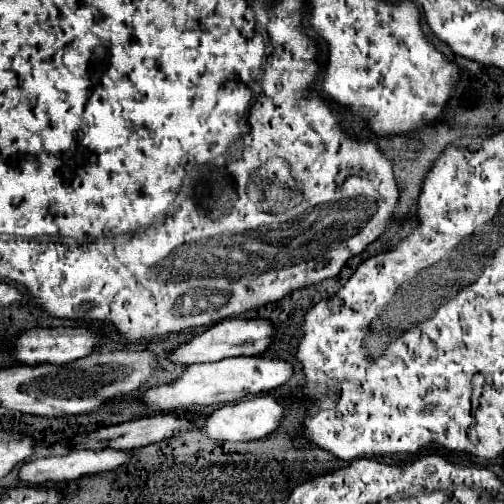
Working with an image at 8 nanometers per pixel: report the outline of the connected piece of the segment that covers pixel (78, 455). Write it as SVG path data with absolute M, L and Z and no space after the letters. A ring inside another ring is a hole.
M80 449L70 451L62 457L36 459L22 465L18 477L24 483L40 485L46 481L74 481L84 475L104 473L118 469L120 465L132 461L132 451L124 449Z

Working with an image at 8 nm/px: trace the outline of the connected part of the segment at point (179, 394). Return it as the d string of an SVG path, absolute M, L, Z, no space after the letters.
M228 357L214 363L190 365L176 381L162 387L154 387L144 393L144 401L154 407L156 413L190 409L196 405L218 405L238 401L246 395L260 395L282 387L294 375L294 367L286 359L278 357Z

